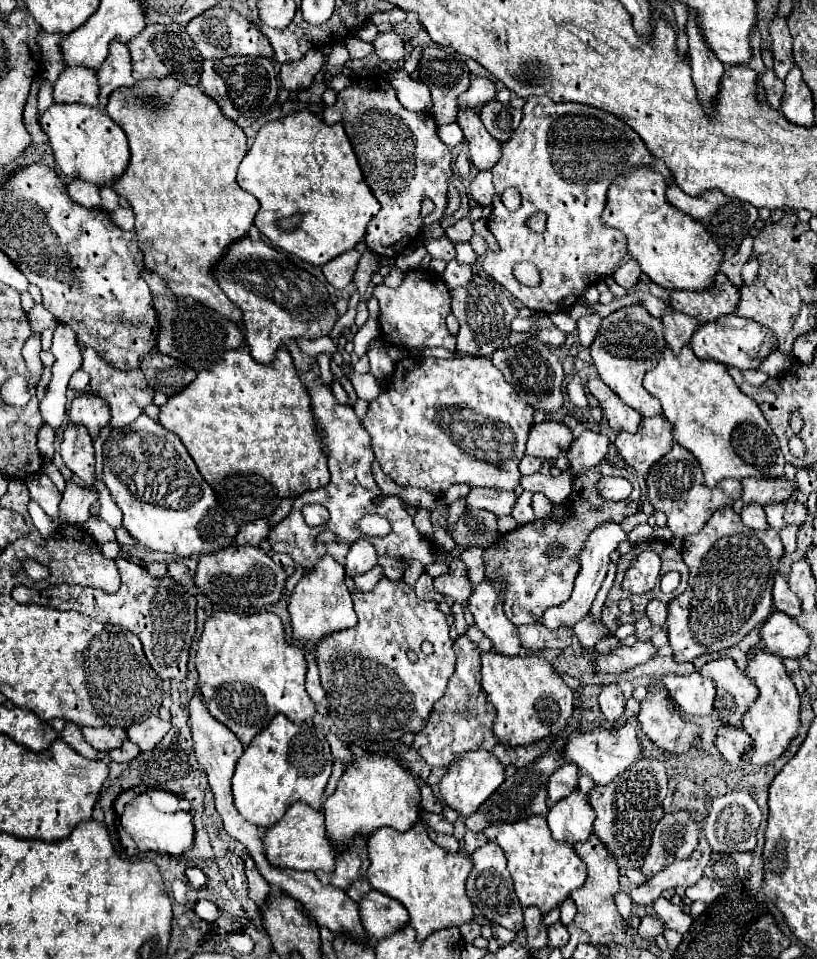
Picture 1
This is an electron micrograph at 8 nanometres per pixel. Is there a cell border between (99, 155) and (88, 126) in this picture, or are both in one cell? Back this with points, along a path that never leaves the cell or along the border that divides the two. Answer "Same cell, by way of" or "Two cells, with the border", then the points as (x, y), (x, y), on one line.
Same cell, by way of (91, 141)

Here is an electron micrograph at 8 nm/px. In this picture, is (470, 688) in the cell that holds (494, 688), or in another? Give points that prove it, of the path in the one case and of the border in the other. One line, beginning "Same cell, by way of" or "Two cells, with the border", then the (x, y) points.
Two cells, with the border (481, 654), (481, 686), (487, 700), (495, 709), (492, 731), (498, 743), (514, 748), (530, 745), (530, 743), (552, 737)

